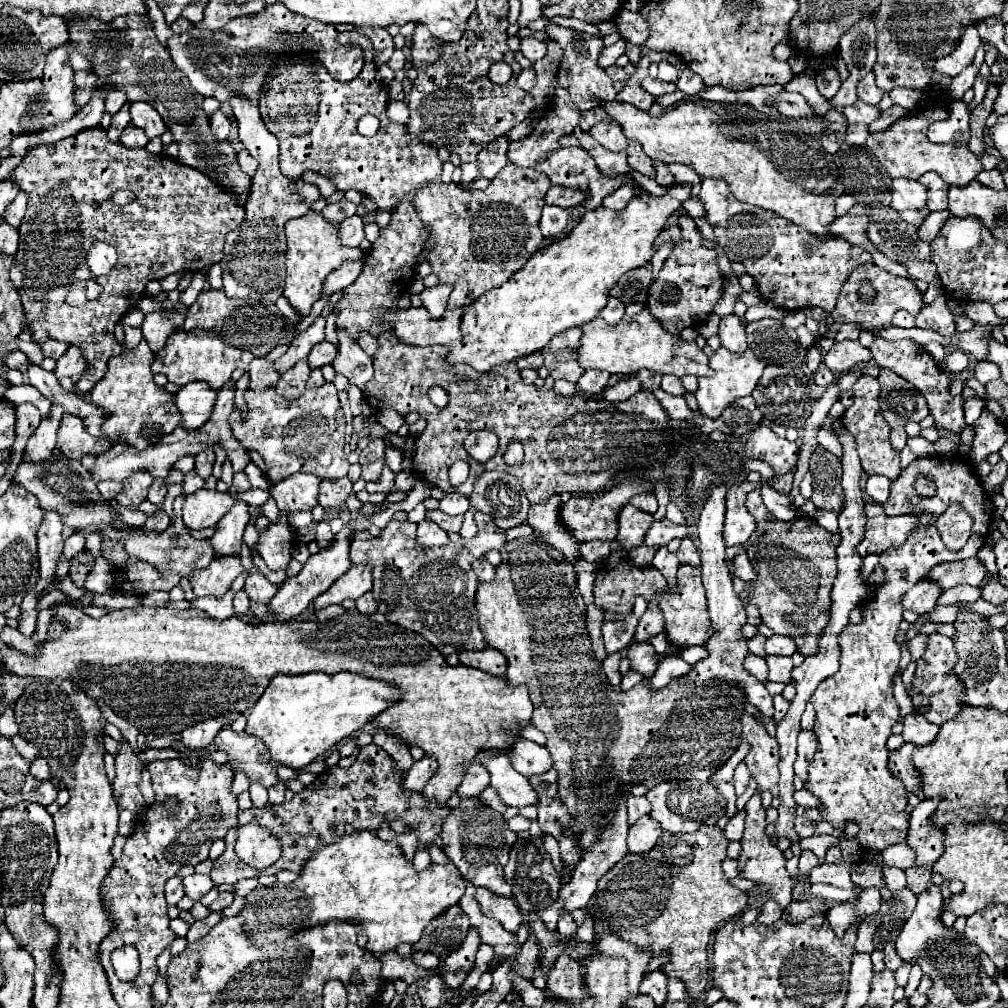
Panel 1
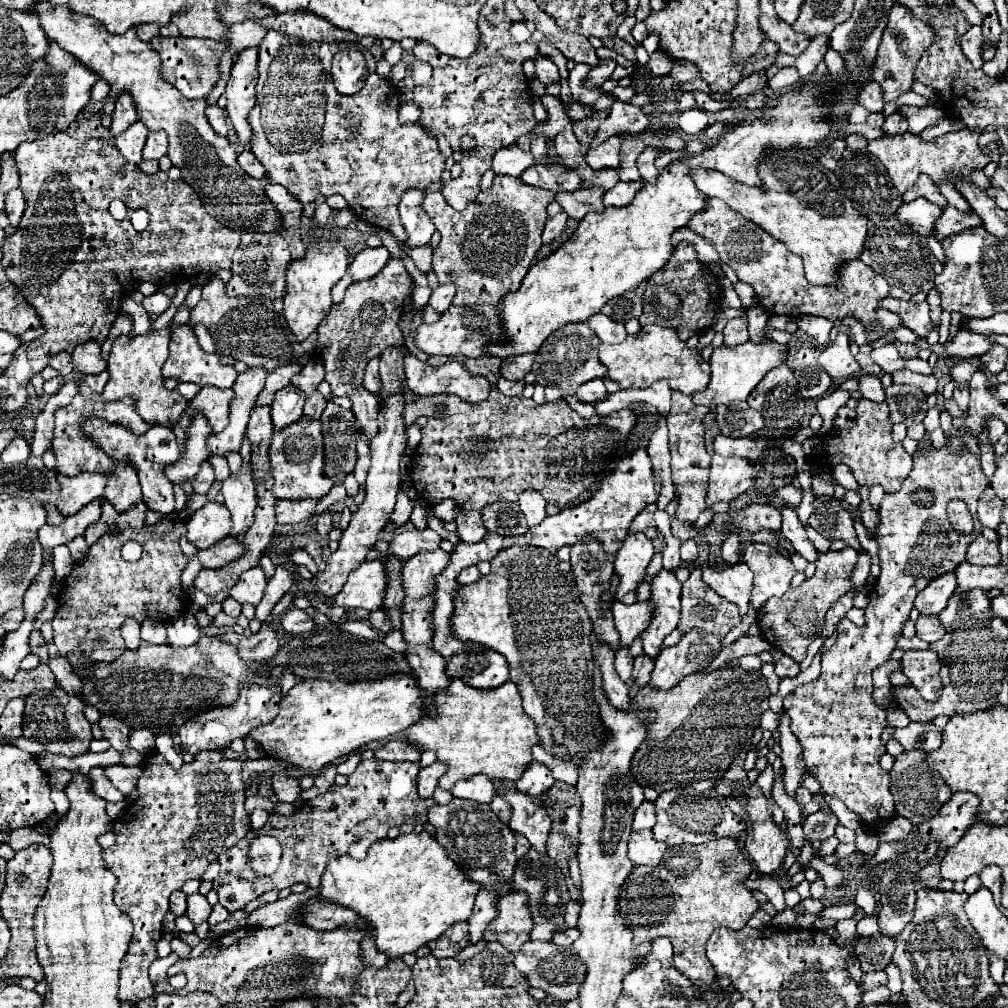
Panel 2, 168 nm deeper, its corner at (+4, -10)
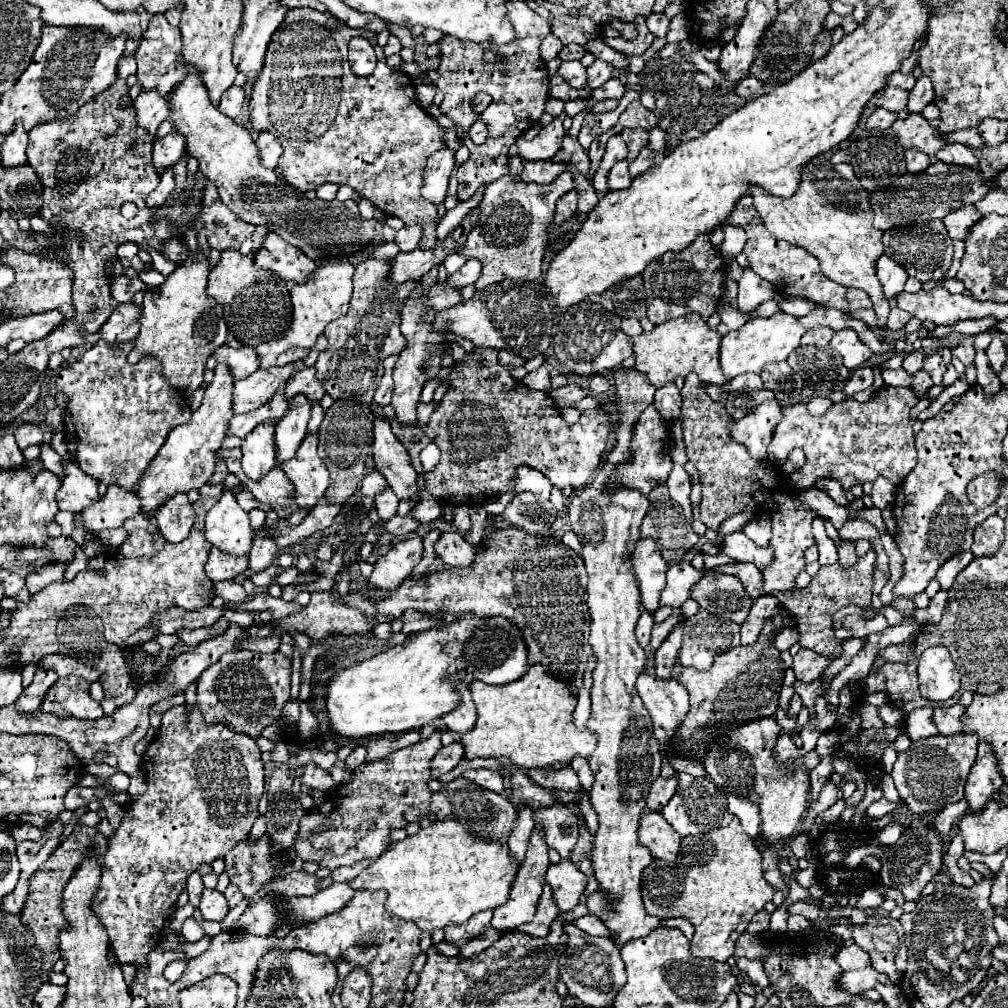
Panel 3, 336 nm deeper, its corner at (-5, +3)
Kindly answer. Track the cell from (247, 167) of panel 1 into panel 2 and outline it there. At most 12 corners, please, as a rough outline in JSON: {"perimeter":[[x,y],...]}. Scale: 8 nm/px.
{"perimeter":[[242,151],[238,163],[250,177],[264,177],[262,163],[252,151]]}

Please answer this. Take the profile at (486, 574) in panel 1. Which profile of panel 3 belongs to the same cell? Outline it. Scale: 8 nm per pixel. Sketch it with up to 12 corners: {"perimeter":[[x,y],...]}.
{"perimeter":[[443,532],[435,554],[447,566],[465,568],[475,548],[457,532]]}

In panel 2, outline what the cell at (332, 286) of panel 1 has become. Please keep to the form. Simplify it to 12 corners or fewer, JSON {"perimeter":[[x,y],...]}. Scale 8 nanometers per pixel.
{"perimeter":[[384,247],[362,249],[348,265],[354,283],[370,279],[386,265]]}

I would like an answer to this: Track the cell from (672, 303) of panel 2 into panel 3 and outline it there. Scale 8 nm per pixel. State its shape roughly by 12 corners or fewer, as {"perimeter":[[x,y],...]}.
{"perimeter":[[709,236],[643,270],[647,318],[707,320],[727,266]]}

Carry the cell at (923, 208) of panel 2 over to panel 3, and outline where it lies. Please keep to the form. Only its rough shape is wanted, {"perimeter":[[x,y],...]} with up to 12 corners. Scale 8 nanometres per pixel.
{"perimeter":[[973,206],[943,218],[951,240],[965,240],[983,218]]}

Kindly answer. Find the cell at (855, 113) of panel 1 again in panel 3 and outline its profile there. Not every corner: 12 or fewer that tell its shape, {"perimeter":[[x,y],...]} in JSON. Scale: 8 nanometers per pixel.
{"perimeter":[[887,86],[879,94],[877,106],[901,112],[909,92]]}

